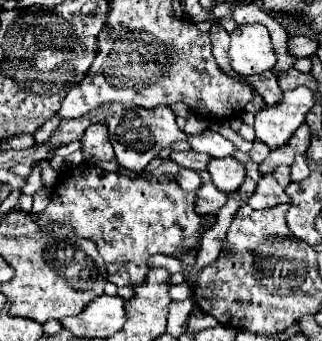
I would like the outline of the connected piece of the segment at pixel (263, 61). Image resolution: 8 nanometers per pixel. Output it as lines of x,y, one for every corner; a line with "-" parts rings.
242,24
232,30
228,58
232,70
244,76
270,70
276,64
276,54
268,30
262,24

